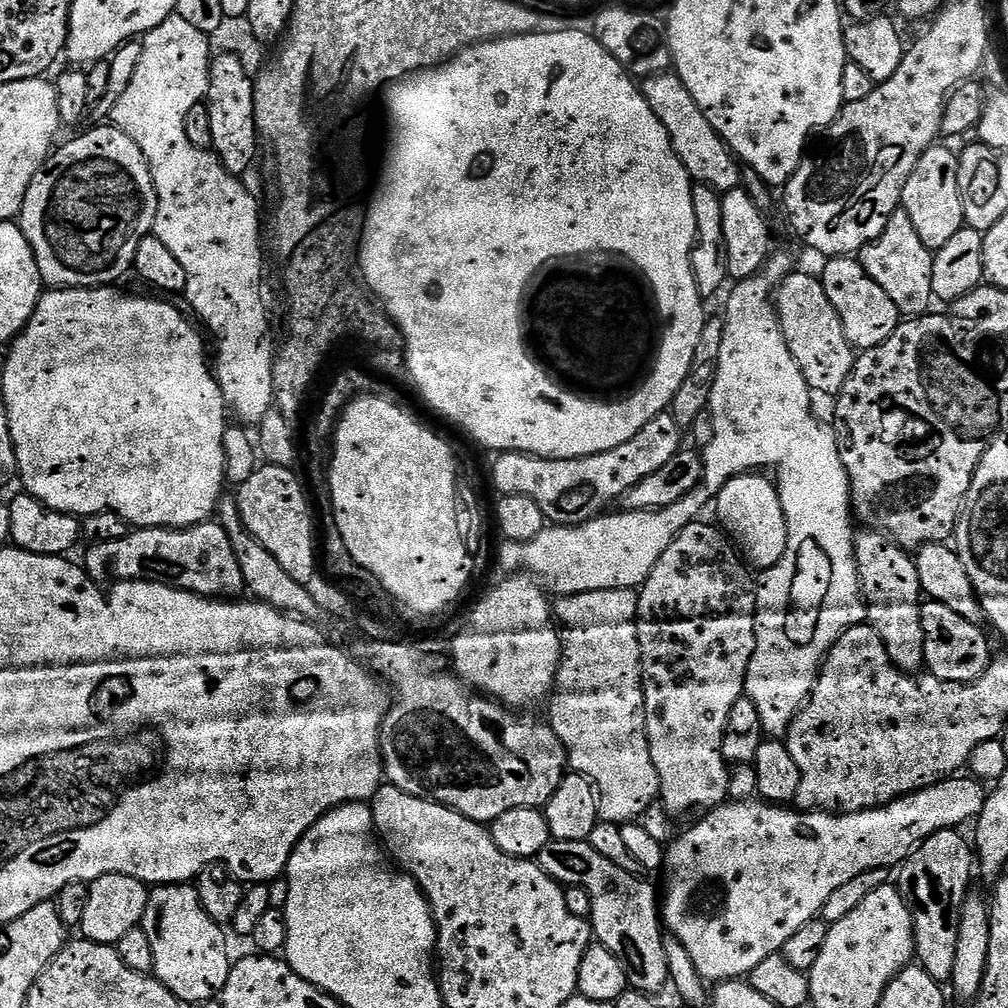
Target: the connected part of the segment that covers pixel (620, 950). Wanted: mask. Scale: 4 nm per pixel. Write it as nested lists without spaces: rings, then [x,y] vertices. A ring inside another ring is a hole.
[[[549,840],[546,846],[542,846],[538,857],[540,869],[548,876],[553,876],[562,886],[582,886],[592,899],[592,914],[590,923],[594,929],[595,939],[610,954],[622,962],[622,966],[628,975],[628,987],[634,992],[647,992],[649,994],[660,994],[665,987],[669,987],[668,963],[666,962],[666,950],[664,941],[666,939],[665,929],[662,927],[662,908],[658,903],[658,888],[648,880],[639,880],[639,875],[621,870],[619,866],[614,866],[614,862],[609,862],[607,858],[602,858],[594,846],[590,846],[587,840],[578,842],[562,842],[561,840]]]

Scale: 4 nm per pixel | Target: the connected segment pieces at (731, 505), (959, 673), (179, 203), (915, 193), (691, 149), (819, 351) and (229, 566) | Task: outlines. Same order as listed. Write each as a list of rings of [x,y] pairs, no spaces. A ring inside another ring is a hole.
[[[751,472],[729,477],[716,494],[716,520],[719,527],[735,544],[741,559],[749,567],[759,571],[774,567],[781,560],[788,545],[788,531],[780,492],[769,477],[766,479],[762,476],[764,475]]]
[[[928,600],[921,603],[922,630],[924,631],[924,663],[927,671],[946,682],[969,684],[974,682],[988,668],[988,636],[981,625],[966,622],[962,614],[954,614],[950,606]]]
[[[175,14],[168,16],[166,22],[154,26],[154,30],[144,33],[138,70],[134,70],[130,86],[126,86],[122,98],[118,98],[110,120],[115,128],[138,142],[138,150],[142,150],[150,166],[158,198],[154,234],[170,249],[170,254],[178,258],[182,270],[186,270],[183,295],[188,296],[189,306],[196,311],[195,319],[206,332],[208,327],[209,337],[212,335],[216,339],[220,357],[217,360],[215,357],[214,371],[224,395],[224,403],[231,415],[233,412],[241,420],[237,420],[241,425],[256,426],[274,408],[272,371],[276,361],[272,328],[268,325],[268,312],[260,297],[265,252],[262,247],[262,212],[260,216],[260,204],[252,197],[251,190],[243,184],[245,181],[241,177],[230,174],[215,152],[194,146],[194,142],[186,138],[186,114],[190,114],[190,110],[194,110],[194,106],[208,94],[208,70],[214,56],[208,40],[209,33],[198,30],[186,22],[186,18]]]
[[[933,146],[918,158],[918,166],[906,178],[906,186],[902,190],[900,203],[902,210],[910,214],[910,222],[914,222],[914,230],[918,230],[918,238],[928,248],[939,250],[965,227],[962,210],[962,194],[958,186],[959,155],[948,148]]]
[[[675,71],[659,72],[656,76],[646,76],[642,80],[642,91],[650,110],[658,114],[658,122],[666,126],[666,134],[670,134],[672,149],[676,157],[686,166],[688,175],[696,184],[705,184],[715,192],[725,193],[742,184],[742,165],[732,154],[728,143],[710,126],[706,114],[694,102],[690,90],[686,90],[686,82],[677,76]]]
[[[794,270],[780,283],[776,295],[776,312],[783,337],[813,392],[839,395],[846,378],[852,373],[856,352],[845,336],[838,312],[826,295],[823,281]]]
[[[215,522],[189,528],[138,528],[129,531],[126,538],[118,538],[118,542],[88,544],[85,549],[84,573],[101,586],[109,581],[153,580],[209,598],[236,598],[245,591],[242,566],[238,566],[234,546],[230,546],[226,530]]]

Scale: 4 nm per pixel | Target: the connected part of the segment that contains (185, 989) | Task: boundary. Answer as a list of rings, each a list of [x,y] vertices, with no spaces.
[[[191,883],[153,887],[148,894],[142,927],[154,950],[152,972],[170,994],[180,999],[181,1005],[198,1006],[219,997],[233,965],[228,960],[228,940],[224,937],[225,929],[202,910],[198,890]]]

